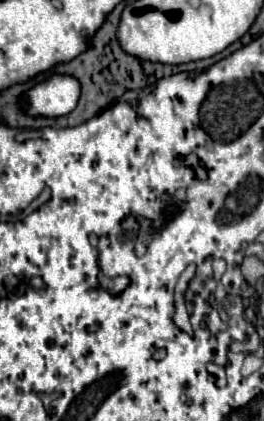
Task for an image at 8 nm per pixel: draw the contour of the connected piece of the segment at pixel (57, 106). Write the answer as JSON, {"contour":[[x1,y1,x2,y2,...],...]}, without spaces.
{"contour":[[53,75,51,79,35,85,27,93,27,113,37,117,61,117,73,111,79,101,81,85,71,75]]}

